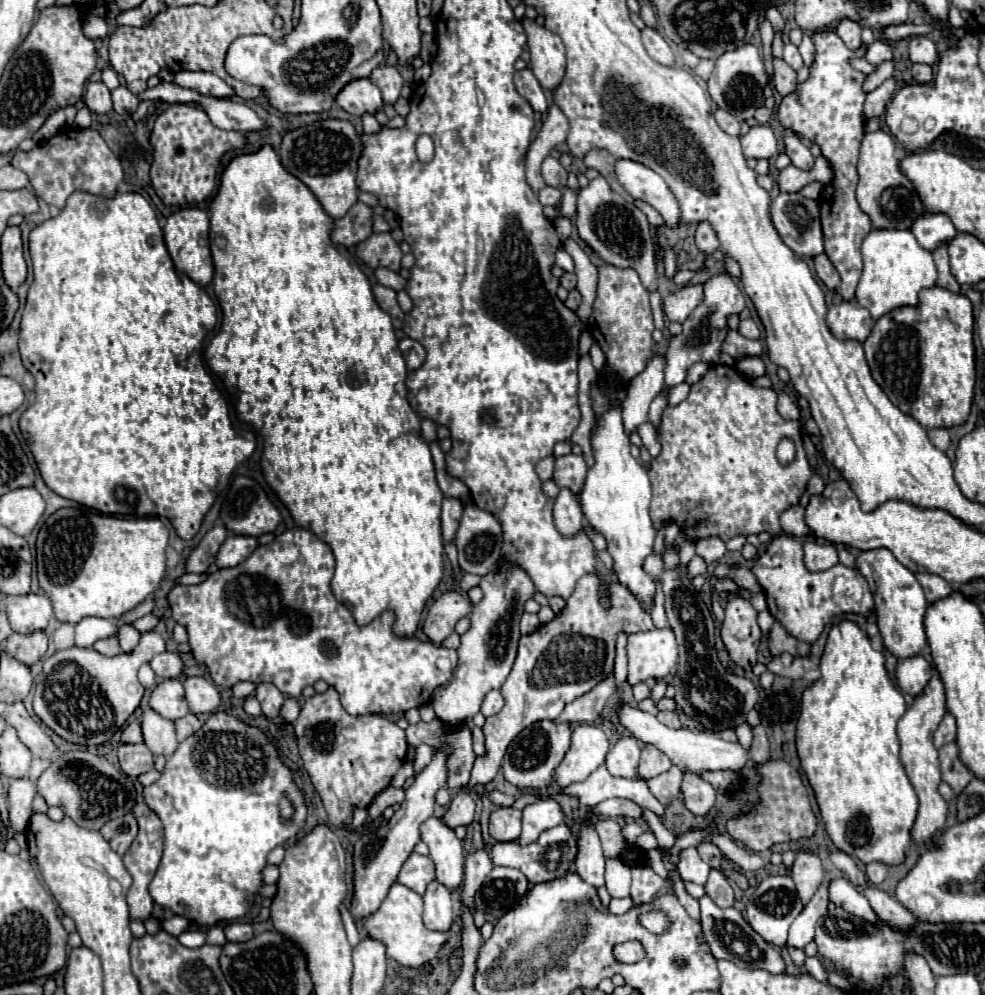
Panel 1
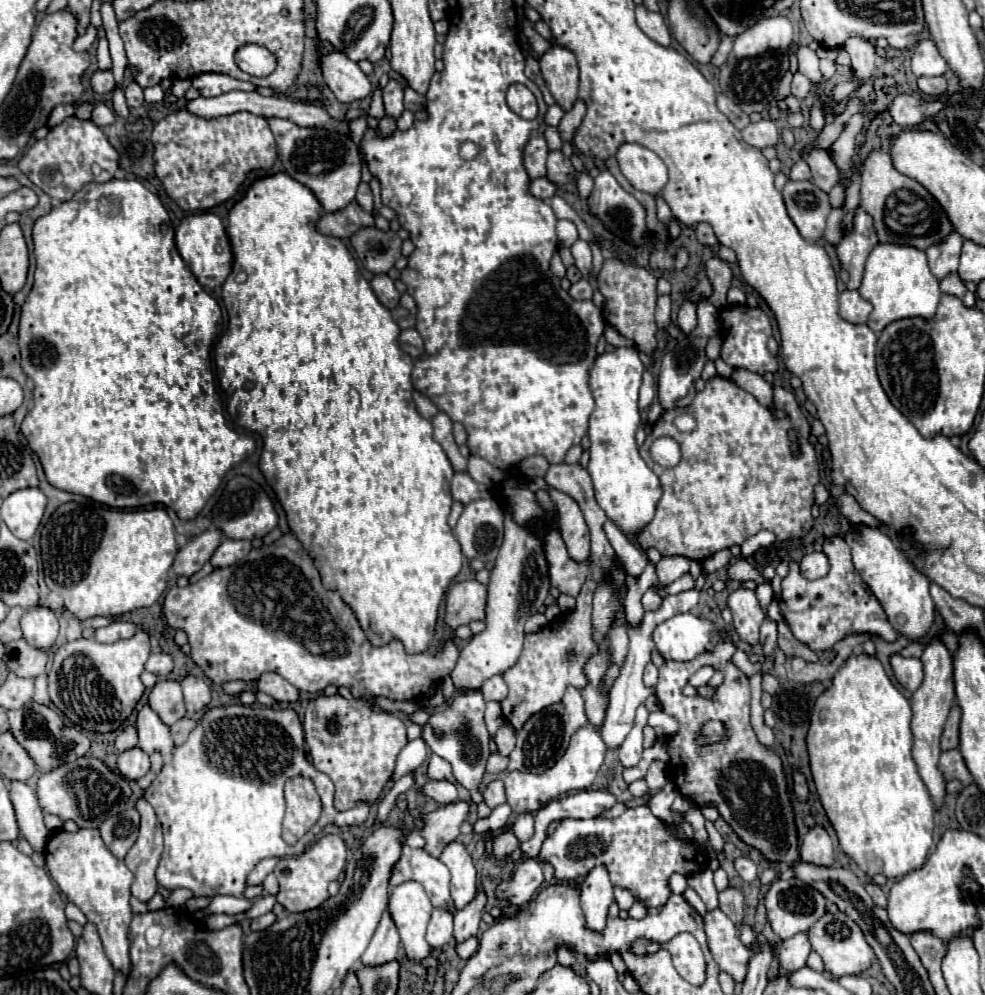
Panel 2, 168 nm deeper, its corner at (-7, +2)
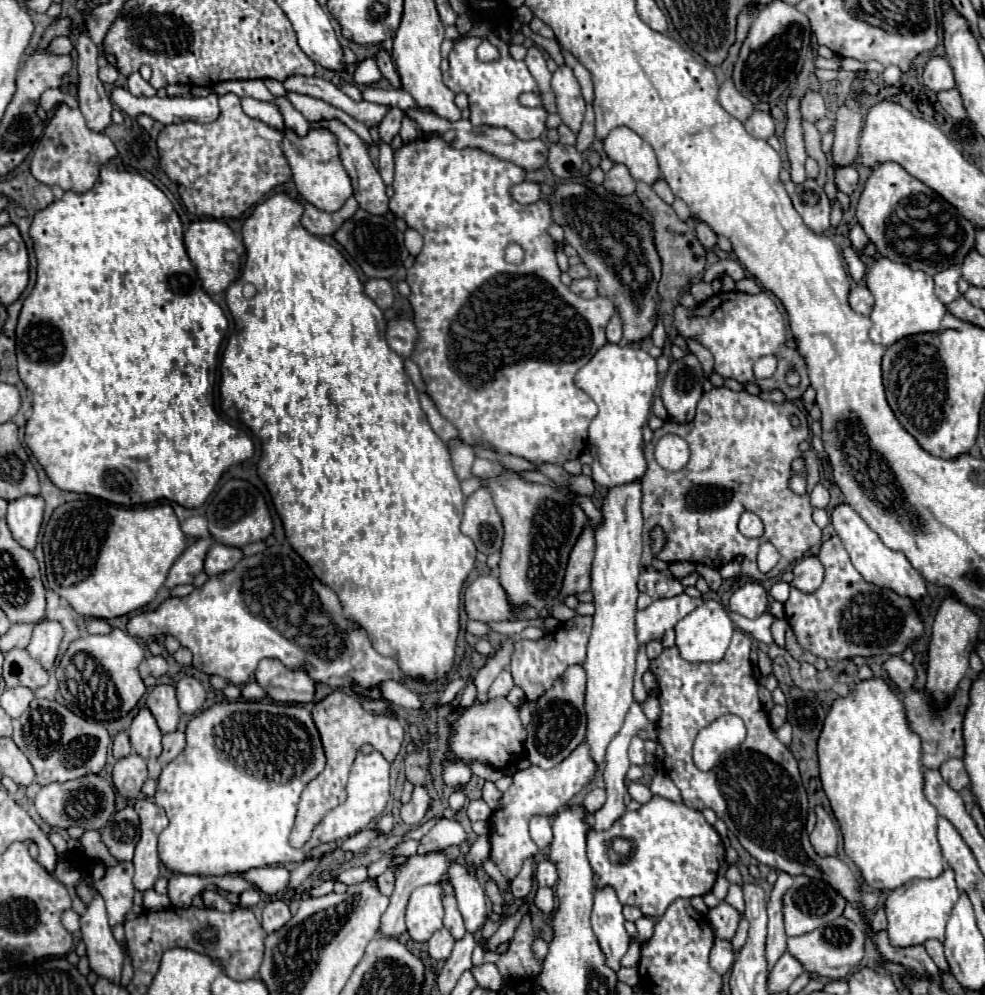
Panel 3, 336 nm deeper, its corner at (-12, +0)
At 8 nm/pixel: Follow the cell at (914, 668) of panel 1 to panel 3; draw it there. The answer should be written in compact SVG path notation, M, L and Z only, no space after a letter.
M900 656L888 658L888 660L882 664L882 668L888 672L890 680L896 684L896 688L898 688L900 692L910 690L910 688L914 686L914 682L916 682L916 668L914 668L912 664L906 664Z

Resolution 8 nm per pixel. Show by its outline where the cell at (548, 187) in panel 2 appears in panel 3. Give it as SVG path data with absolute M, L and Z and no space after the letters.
M520 182L510 188L510 196L518 204L532 204L540 200L540 186L536 182Z

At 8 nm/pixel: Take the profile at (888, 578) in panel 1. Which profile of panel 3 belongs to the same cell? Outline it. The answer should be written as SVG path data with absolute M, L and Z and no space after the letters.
M840 504L832 510L832 526L834 526L836 534L840 536L844 548L848 550L854 568L864 576L864 580L870 580L872 584L878 584L878 586L886 586L886 588L898 592L900 596L910 596L914 602L926 594L926 584L924 584L924 578L920 576L920 572L916 568L912 568L912 564L908 562L908 558L902 552L890 550L888 546L884 546L884 542L878 538L878 534L868 528L868 524L856 514L856 510L850 504Z

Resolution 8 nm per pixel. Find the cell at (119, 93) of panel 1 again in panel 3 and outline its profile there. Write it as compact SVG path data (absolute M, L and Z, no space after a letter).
M134 72L134 74L128 78L128 90L130 90L134 96L156 96L156 90L140 76L140 72Z

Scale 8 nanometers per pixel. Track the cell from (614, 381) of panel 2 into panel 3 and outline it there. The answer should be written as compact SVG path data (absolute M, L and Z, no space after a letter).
M606 342L588 364L576 372L574 384L598 406L598 414L590 422L590 452L594 458L592 480L606 488L640 480L646 472L642 426L650 416L652 396L658 386L656 360L642 348L622 348Z

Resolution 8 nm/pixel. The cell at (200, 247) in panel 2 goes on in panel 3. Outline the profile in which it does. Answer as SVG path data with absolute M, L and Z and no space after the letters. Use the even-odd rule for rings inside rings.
M198 220L198 222L194 222L188 228L188 232L184 234L184 244L186 244L186 250L188 250L188 256L190 256L192 264L196 266L202 288L210 296L222 294L238 278L238 274L240 274L240 262L238 262L240 257L235 252L246 252L246 250L244 250L242 240L236 238L236 234L232 232L232 228L226 222L222 220ZM228 250L234 250L234 252L228 252ZM230 262L236 264L230 264Z

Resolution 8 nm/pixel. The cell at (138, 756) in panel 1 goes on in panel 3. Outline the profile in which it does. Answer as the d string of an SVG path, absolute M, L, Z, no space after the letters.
M130 754L114 764L112 782L116 792L124 798L136 798L146 778L148 778L146 760L142 760L138 754Z

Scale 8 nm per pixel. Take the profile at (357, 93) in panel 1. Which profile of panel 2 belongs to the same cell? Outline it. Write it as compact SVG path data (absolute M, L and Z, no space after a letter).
M321 44L319 50L323 54L321 58L323 78L339 102L351 104L371 94L373 86L355 62L349 62L345 54L333 52L327 44Z

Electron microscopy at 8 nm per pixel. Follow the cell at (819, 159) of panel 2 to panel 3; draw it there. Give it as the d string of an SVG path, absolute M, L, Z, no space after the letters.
M852 166L838 168L834 180L836 180L838 190L842 190L842 192L846 192L846 194L852 194L854 188L858 186L858 170L852 168Z

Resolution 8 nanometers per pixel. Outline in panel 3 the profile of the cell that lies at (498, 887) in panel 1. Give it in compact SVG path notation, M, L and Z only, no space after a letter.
M550 860L538 862L538 868L536 868L536 882L538 882L538 886L554 886L556 880L558 880L556 866Z

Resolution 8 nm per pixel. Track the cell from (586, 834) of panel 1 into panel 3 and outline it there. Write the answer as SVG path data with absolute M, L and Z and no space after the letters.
M602 888L594 894L594 910L592 910L592 930L606 952L606 960L610 960L610 968L620 968L620 958L624 956L630 936L624 928L622 904L618 896L614 896L612 888Z

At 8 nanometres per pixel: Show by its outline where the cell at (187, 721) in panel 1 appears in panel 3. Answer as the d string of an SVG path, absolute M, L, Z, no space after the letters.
M170 732L162 738L162 754L158 756L160 764L168 764L170 760L174 760L178 756L178 752L182 752L182 748L186 746L186 736L184 732Z

